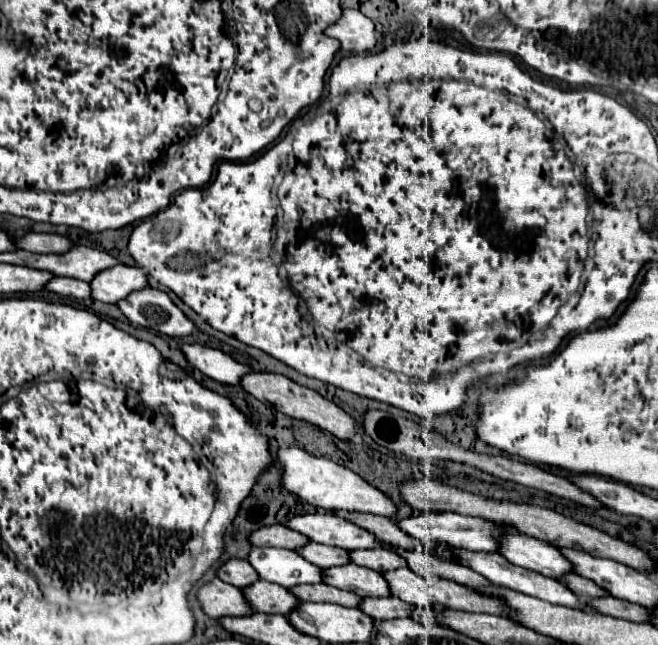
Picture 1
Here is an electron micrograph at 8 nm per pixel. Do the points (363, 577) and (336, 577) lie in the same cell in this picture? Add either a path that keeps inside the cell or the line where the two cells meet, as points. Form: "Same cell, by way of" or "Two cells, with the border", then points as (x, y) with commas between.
Same cell, by way of (349, 577)

